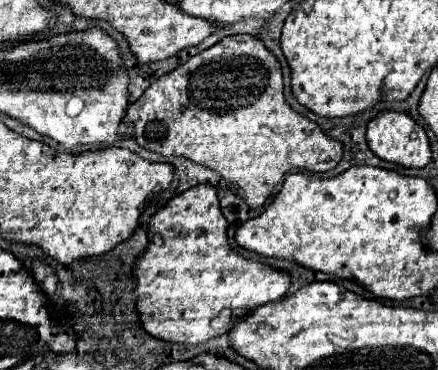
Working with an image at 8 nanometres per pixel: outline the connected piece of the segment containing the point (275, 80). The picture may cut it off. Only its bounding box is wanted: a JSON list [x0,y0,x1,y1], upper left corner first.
[125,34,343,208]

